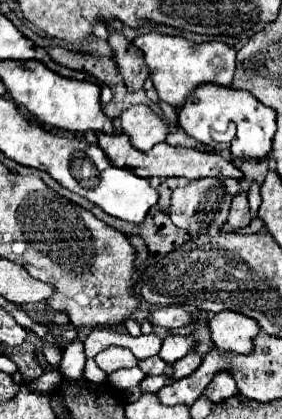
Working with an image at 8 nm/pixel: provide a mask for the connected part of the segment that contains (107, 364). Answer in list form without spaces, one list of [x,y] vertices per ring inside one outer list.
[[[107,347],[105,351],[97,353],[95,361],[107,375],[117,371],[117,369],[137,365],[137,357],[129,349],[123,349],[123,347]]]

